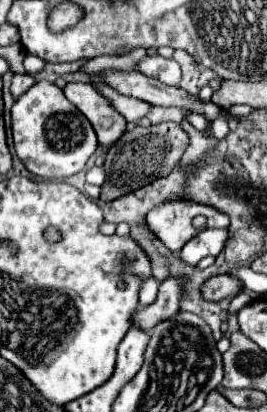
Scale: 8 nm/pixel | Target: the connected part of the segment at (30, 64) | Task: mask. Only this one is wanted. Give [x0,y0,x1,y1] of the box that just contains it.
[23,53,44,75]

